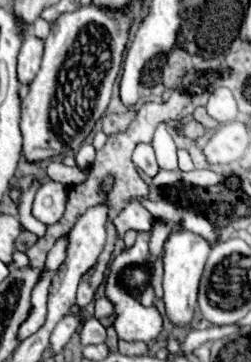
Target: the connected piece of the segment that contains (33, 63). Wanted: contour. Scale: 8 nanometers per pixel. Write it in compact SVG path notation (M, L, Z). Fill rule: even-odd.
M26 35L22 49L18 53L18 81L22 85L30 85L32 79L36 77L40 59L42 59L42 49L44 49L42 39L38 39L34 35Z

